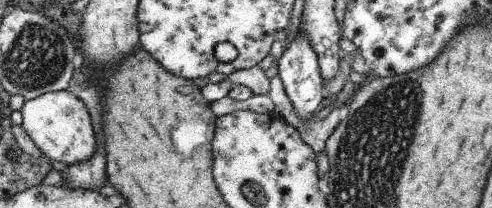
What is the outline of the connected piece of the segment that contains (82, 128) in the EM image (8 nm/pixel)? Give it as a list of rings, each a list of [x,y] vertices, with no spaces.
[[[68,90],[45,93],[30,101],[24,101],[19,111],[20,127],[48,159],[68,167],[86,161],[96,150],[96,136],[89,122],[86,106]]]

